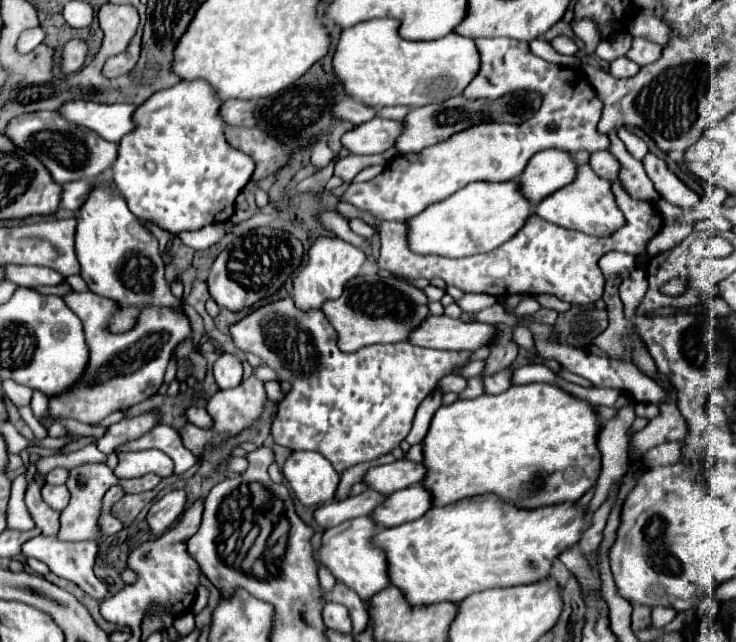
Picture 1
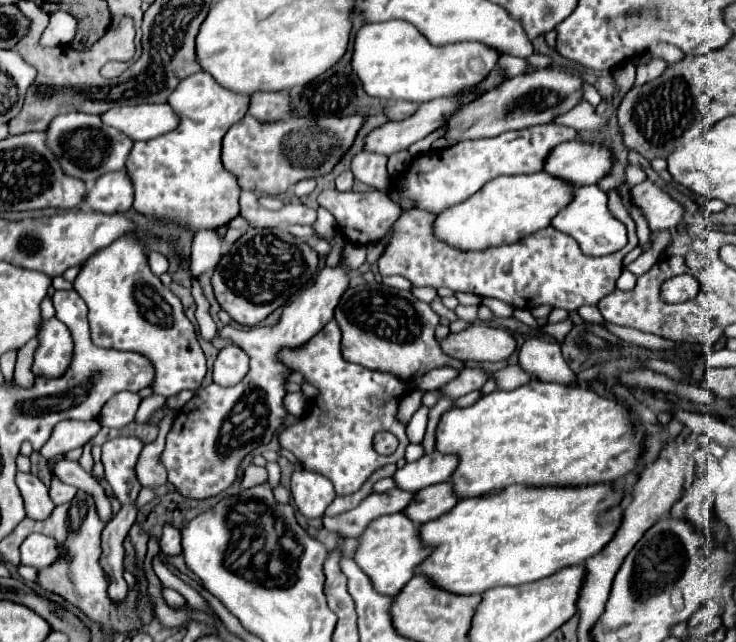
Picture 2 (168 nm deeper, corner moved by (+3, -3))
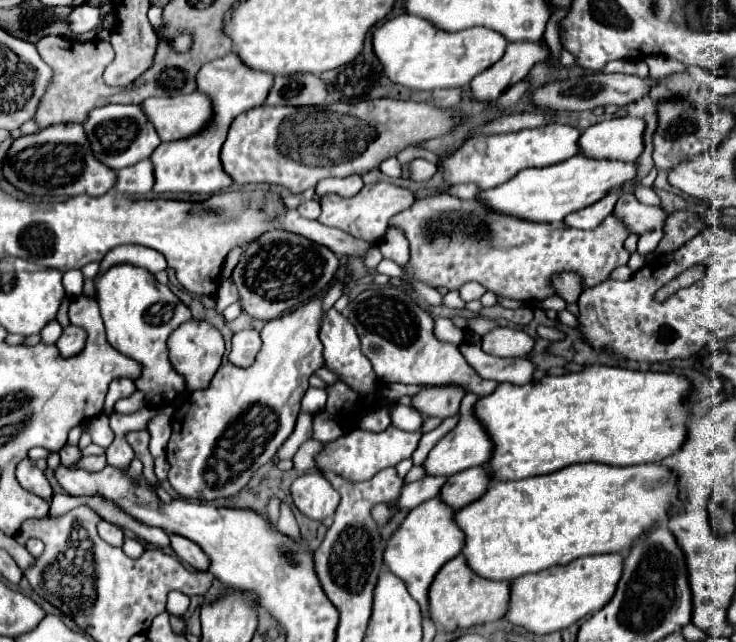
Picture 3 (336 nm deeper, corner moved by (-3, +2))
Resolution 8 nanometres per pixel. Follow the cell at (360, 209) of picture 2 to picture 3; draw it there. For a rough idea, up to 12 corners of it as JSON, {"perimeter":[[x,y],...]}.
{"perimeter":[[387,181],[325,195],[319,221],[379,243],[415,201]]}

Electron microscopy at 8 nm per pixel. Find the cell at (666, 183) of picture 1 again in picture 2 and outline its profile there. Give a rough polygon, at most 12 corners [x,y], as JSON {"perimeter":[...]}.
{"perimeter":[[649,178],[631,188],[651,230],[683,224],[683,204]]}

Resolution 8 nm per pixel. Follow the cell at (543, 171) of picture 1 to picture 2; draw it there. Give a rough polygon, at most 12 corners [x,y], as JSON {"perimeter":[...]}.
{"perimeter":[[575,140],[555,146],[543,172],[571,186],[597,184],[609,150]]}

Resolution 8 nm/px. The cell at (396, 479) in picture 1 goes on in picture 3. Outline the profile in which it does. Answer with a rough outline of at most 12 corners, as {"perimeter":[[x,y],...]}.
{"perimeter":[[465,395],[459,423],[431,449],[429,475],[483,465],[493,441]]}

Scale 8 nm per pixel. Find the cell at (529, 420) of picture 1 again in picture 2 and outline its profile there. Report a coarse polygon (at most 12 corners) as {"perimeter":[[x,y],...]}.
{"perimeter":[[539,380],[447,410],[459,498],[635,470],[641,434],[591,388]]}

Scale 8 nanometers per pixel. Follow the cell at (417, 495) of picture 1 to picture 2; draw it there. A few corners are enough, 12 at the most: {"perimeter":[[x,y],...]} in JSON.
{"perimeter":[[451,482],[415,492],[403,514],[425,524],[449,512]]}

